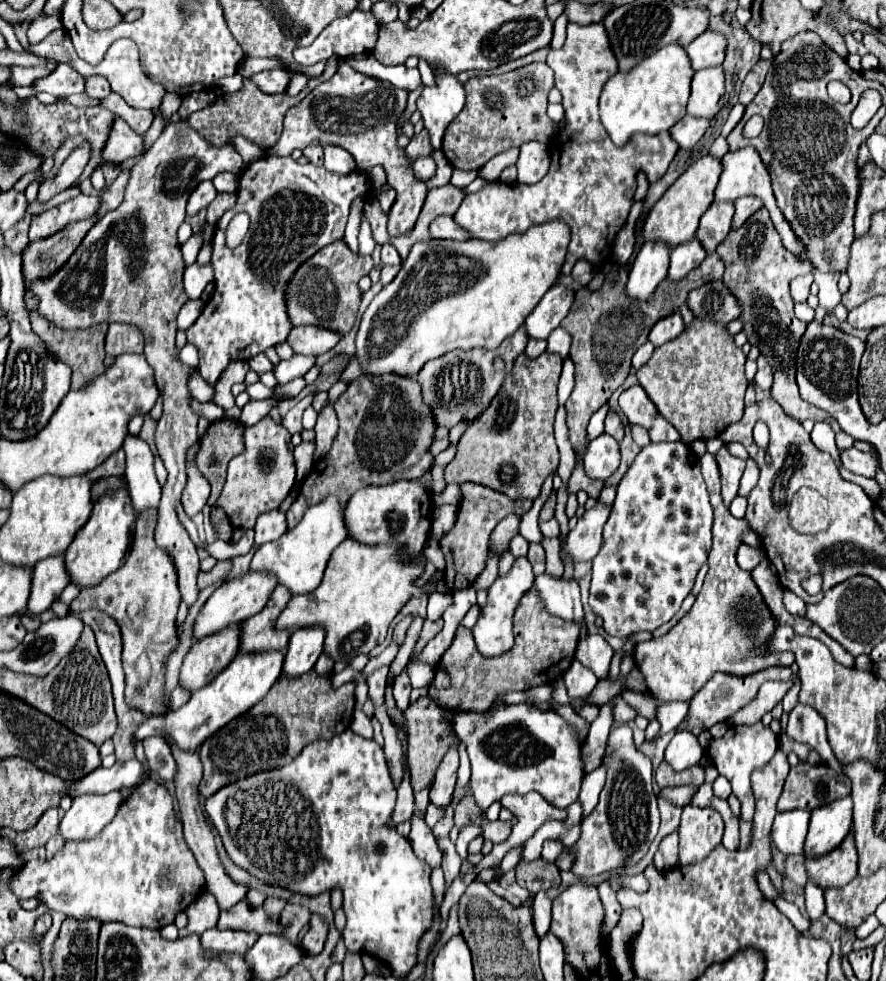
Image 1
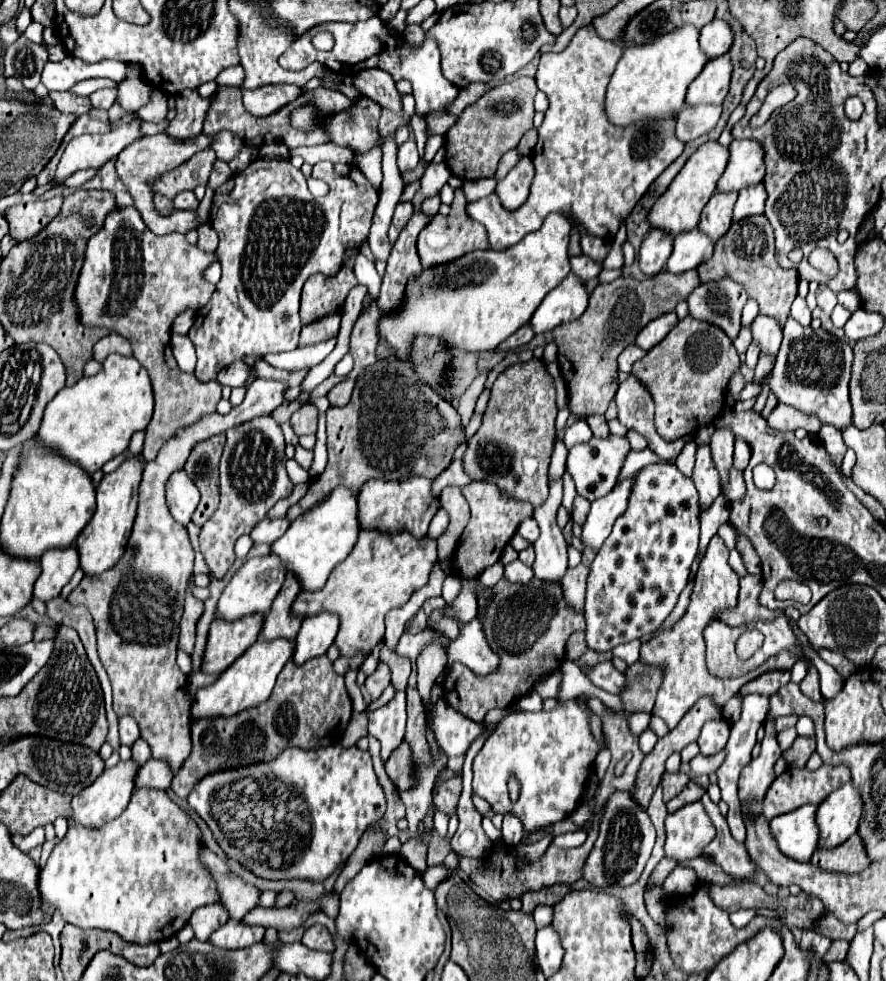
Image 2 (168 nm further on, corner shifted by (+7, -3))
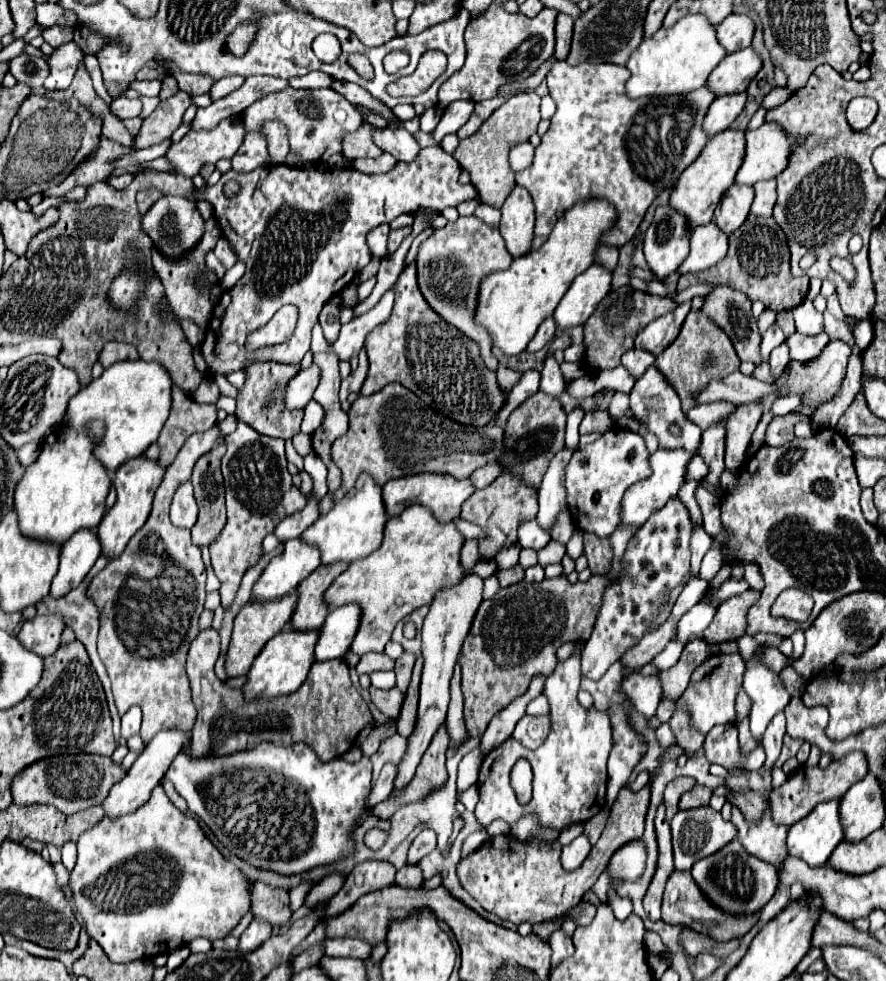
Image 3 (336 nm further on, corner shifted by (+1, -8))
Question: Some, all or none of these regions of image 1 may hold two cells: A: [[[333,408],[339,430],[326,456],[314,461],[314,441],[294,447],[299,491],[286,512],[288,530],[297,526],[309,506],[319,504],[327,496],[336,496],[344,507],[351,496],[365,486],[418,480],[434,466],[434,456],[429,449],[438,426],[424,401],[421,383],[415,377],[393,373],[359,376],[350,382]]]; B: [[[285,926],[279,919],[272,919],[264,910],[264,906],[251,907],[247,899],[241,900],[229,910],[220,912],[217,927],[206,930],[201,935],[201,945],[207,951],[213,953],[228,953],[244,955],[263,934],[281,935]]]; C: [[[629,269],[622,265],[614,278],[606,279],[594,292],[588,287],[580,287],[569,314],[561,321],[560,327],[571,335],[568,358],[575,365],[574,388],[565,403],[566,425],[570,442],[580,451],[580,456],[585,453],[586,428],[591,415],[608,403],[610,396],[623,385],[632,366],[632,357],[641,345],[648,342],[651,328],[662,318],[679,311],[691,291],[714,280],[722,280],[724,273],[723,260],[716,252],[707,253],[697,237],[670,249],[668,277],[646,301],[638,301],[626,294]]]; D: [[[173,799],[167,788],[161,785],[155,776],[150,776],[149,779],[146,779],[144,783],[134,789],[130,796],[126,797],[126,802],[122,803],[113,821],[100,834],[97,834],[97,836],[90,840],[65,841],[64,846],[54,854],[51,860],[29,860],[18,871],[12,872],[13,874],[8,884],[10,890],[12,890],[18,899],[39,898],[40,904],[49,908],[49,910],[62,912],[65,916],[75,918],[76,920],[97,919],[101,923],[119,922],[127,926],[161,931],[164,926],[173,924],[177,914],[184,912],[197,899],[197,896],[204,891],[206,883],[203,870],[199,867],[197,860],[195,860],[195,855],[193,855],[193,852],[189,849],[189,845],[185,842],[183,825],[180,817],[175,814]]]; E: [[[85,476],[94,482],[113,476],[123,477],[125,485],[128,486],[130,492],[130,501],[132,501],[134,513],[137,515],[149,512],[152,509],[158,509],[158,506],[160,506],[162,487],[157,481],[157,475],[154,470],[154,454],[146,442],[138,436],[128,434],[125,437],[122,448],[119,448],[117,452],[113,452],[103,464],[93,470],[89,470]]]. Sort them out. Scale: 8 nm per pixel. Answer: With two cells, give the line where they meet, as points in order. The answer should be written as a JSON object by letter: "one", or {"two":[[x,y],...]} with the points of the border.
{"A":{"two":[[314,461],[307,474],[299,486]]},"B":{"two":[[215,927],[219,929],[256,931],[260,934]]},"C":{"two":[[707,253],[680,280],[671,280],[668,276]]},"D":"one","E":{"two":[[122,446],[126,456],[123,476]]}}

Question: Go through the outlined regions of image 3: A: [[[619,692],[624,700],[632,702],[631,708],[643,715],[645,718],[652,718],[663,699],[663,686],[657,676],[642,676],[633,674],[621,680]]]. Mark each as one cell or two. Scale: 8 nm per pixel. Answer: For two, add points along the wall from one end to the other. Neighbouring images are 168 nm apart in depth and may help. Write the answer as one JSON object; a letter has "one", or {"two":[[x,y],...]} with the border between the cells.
{"A":"one"}

